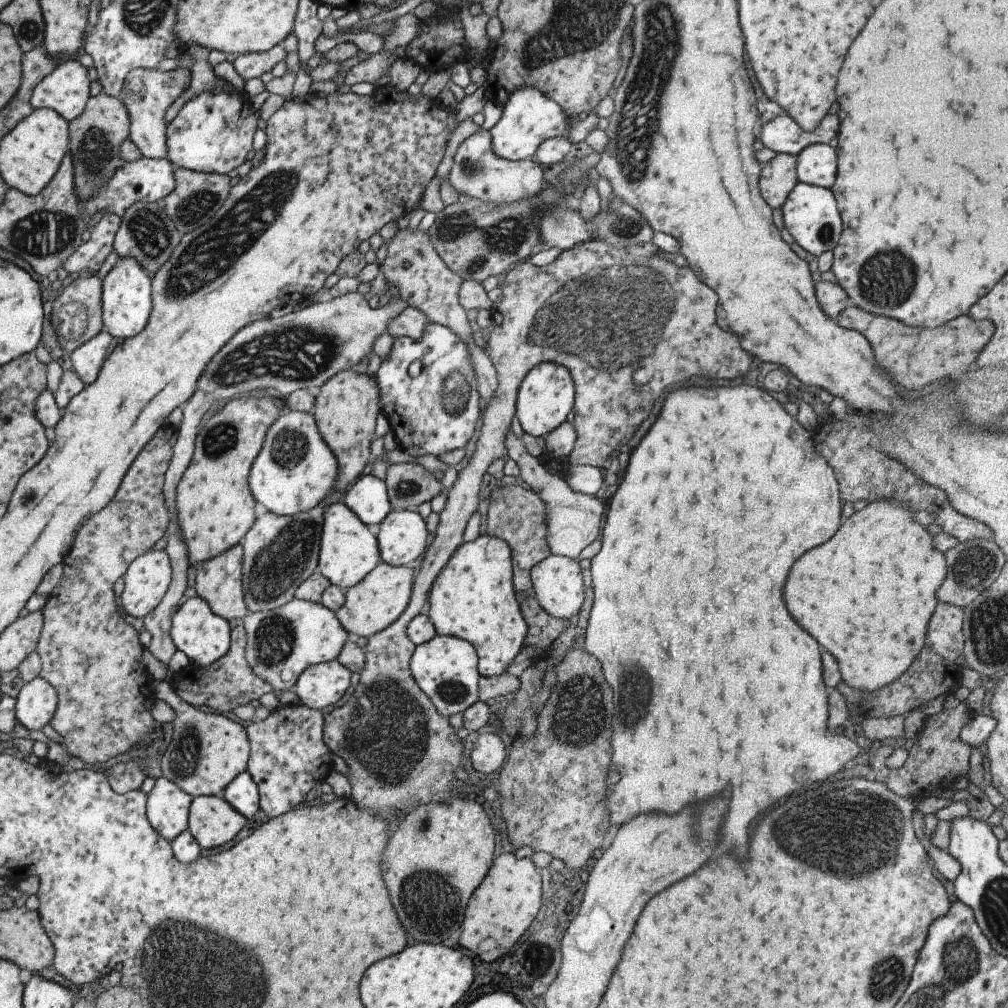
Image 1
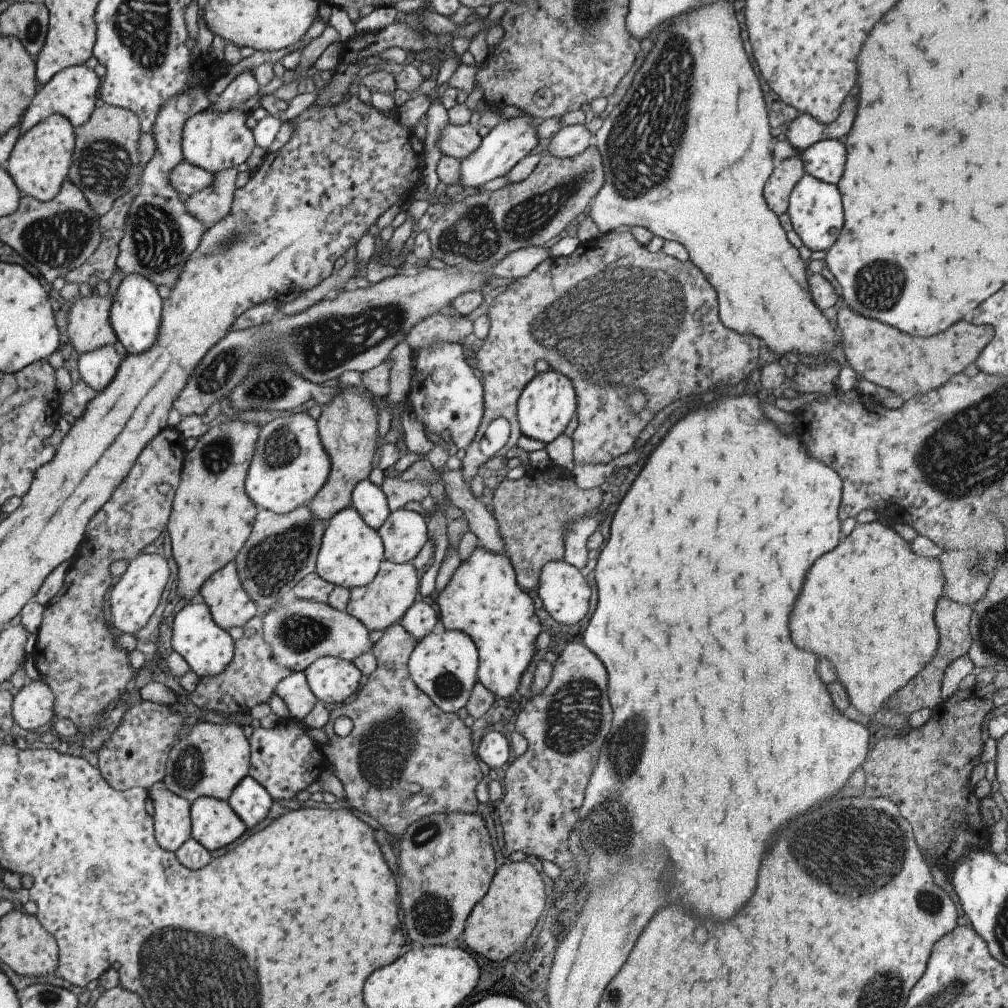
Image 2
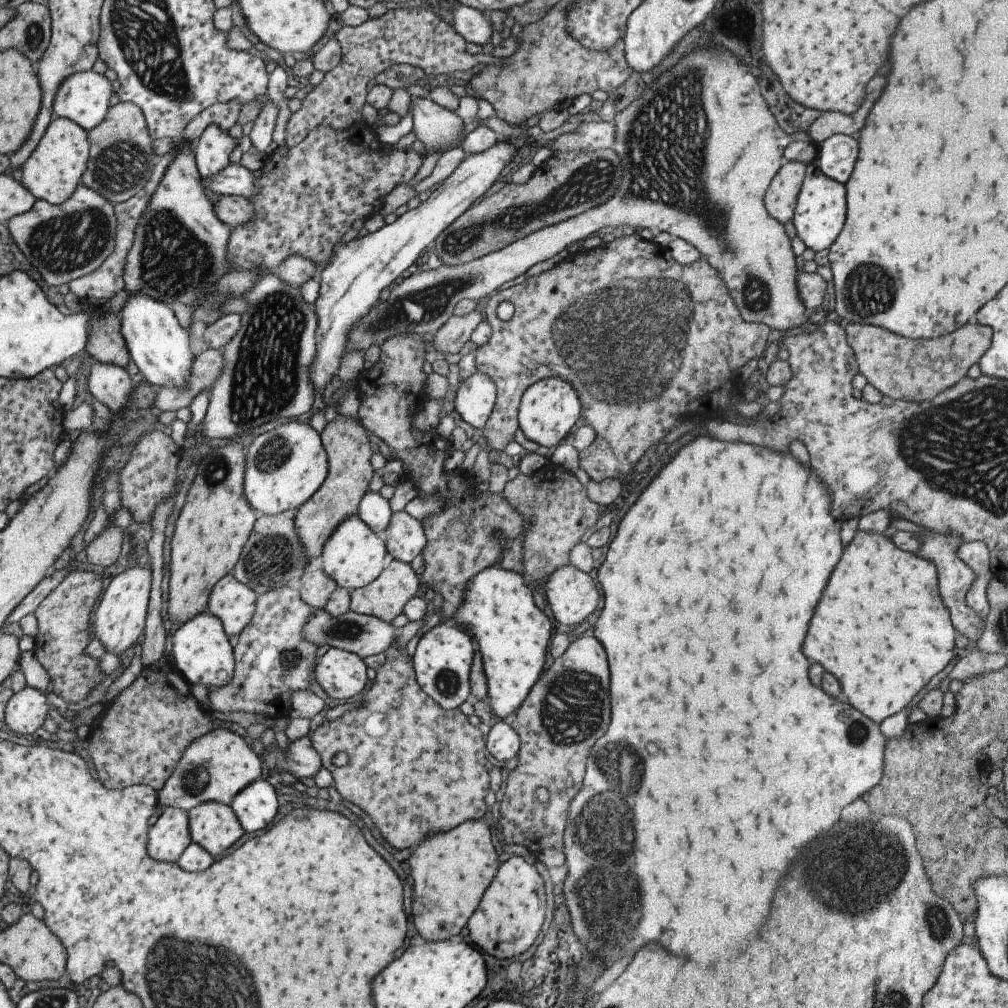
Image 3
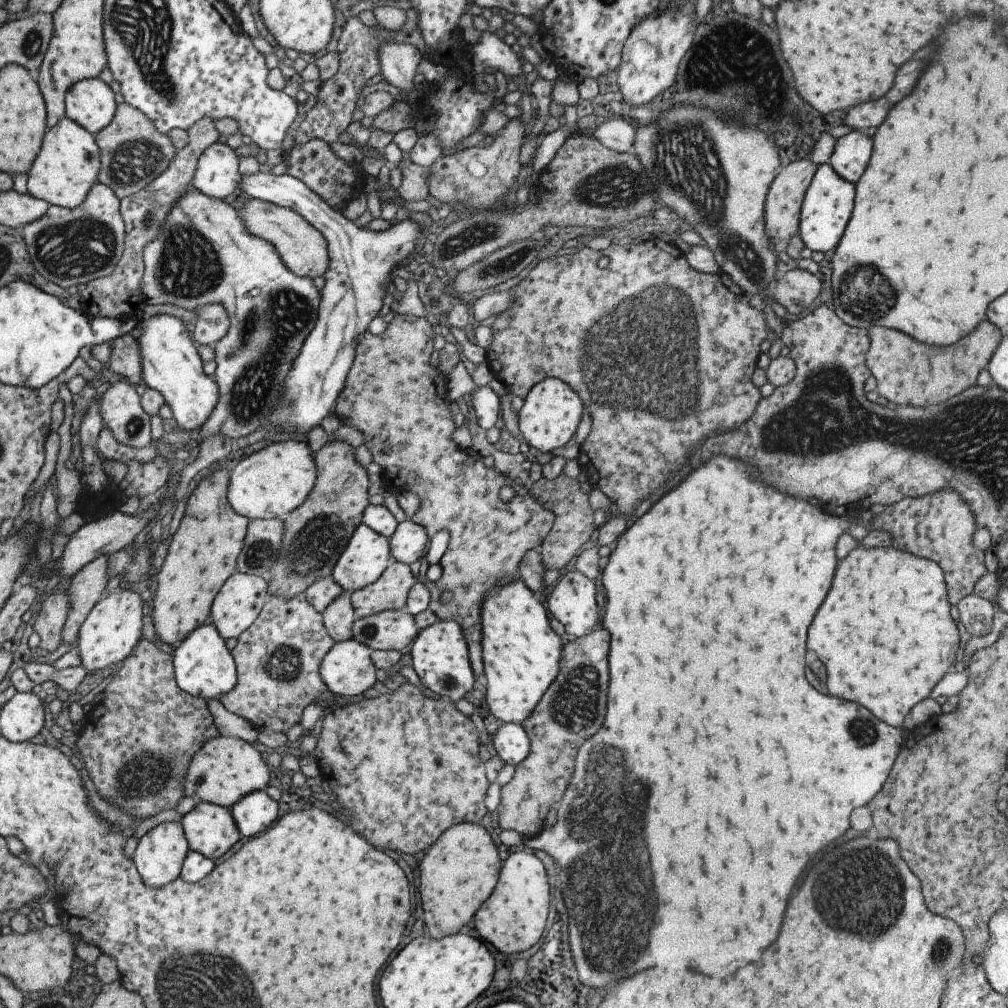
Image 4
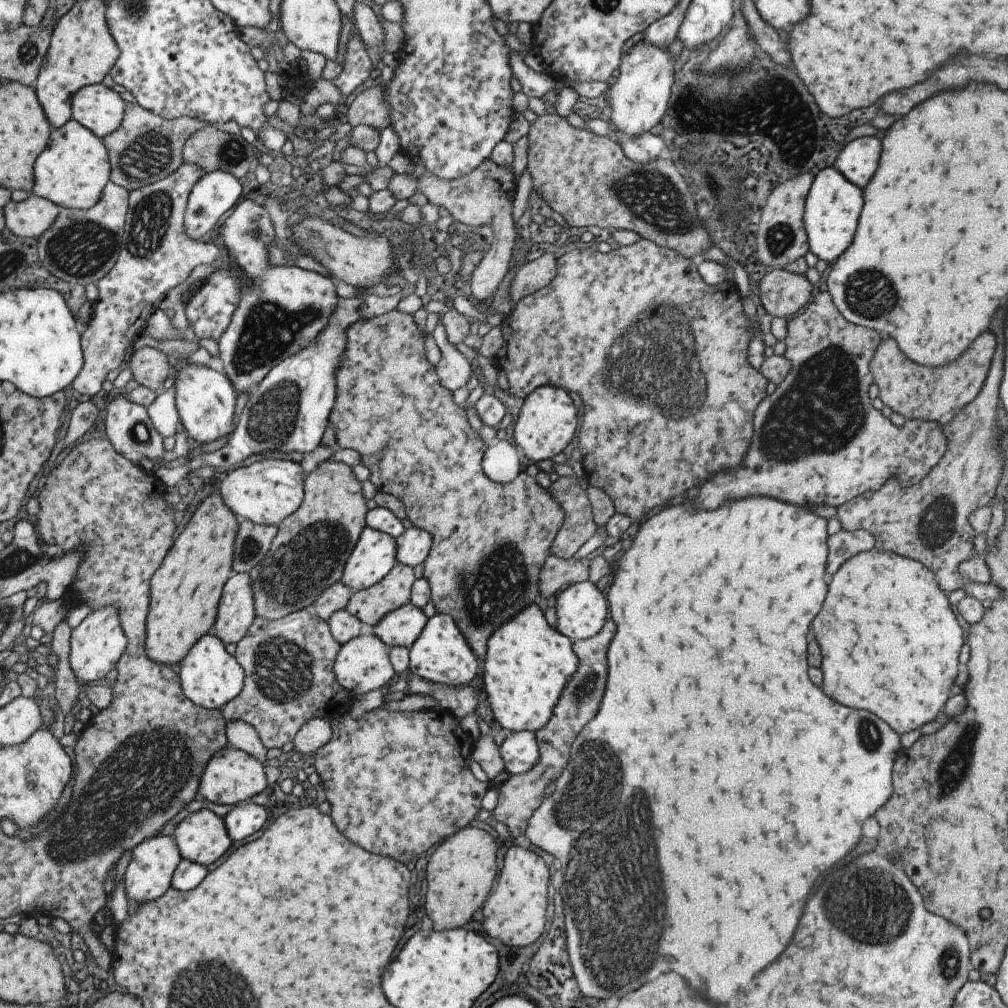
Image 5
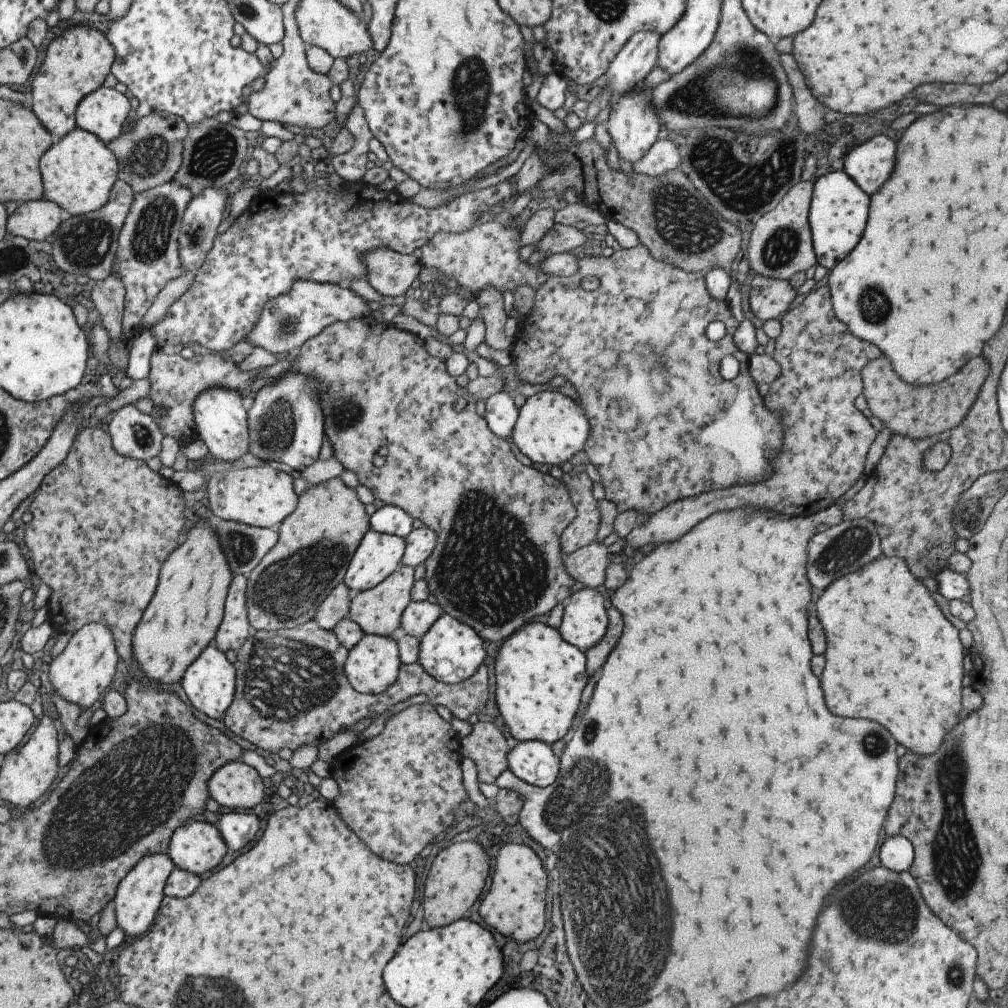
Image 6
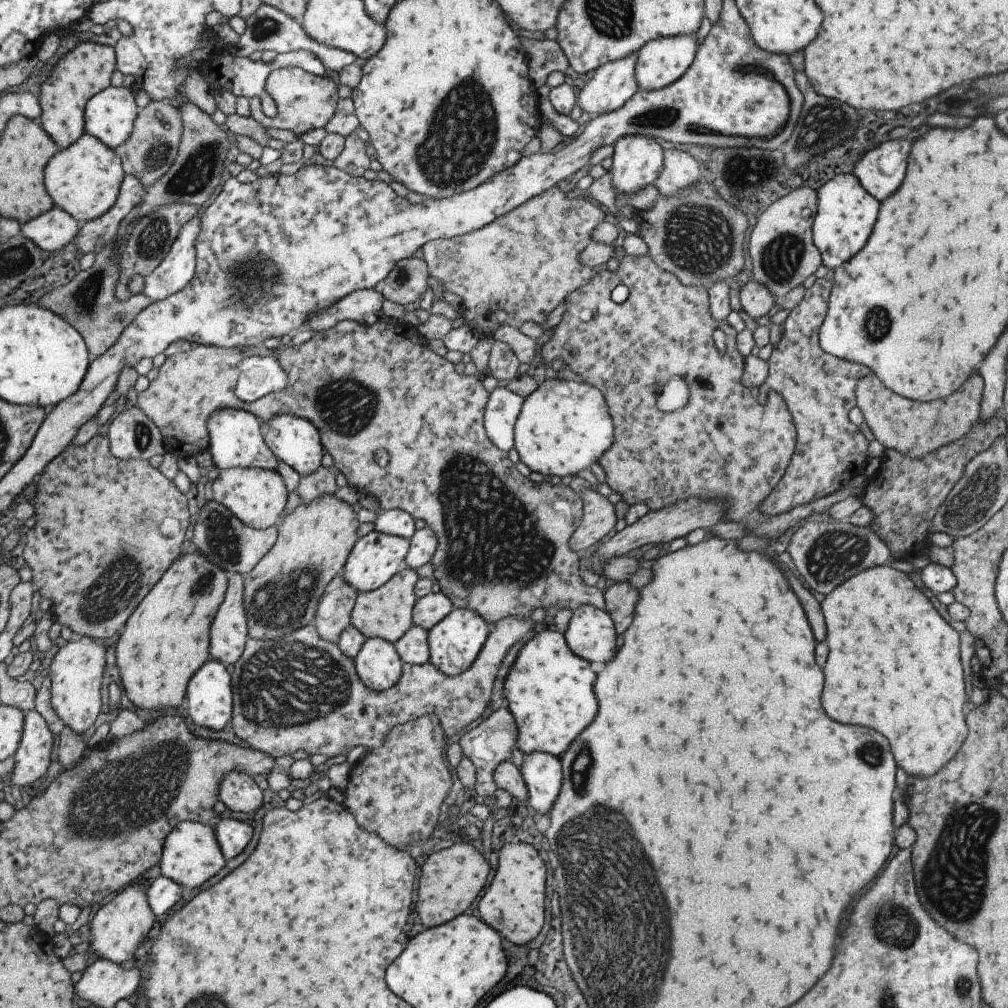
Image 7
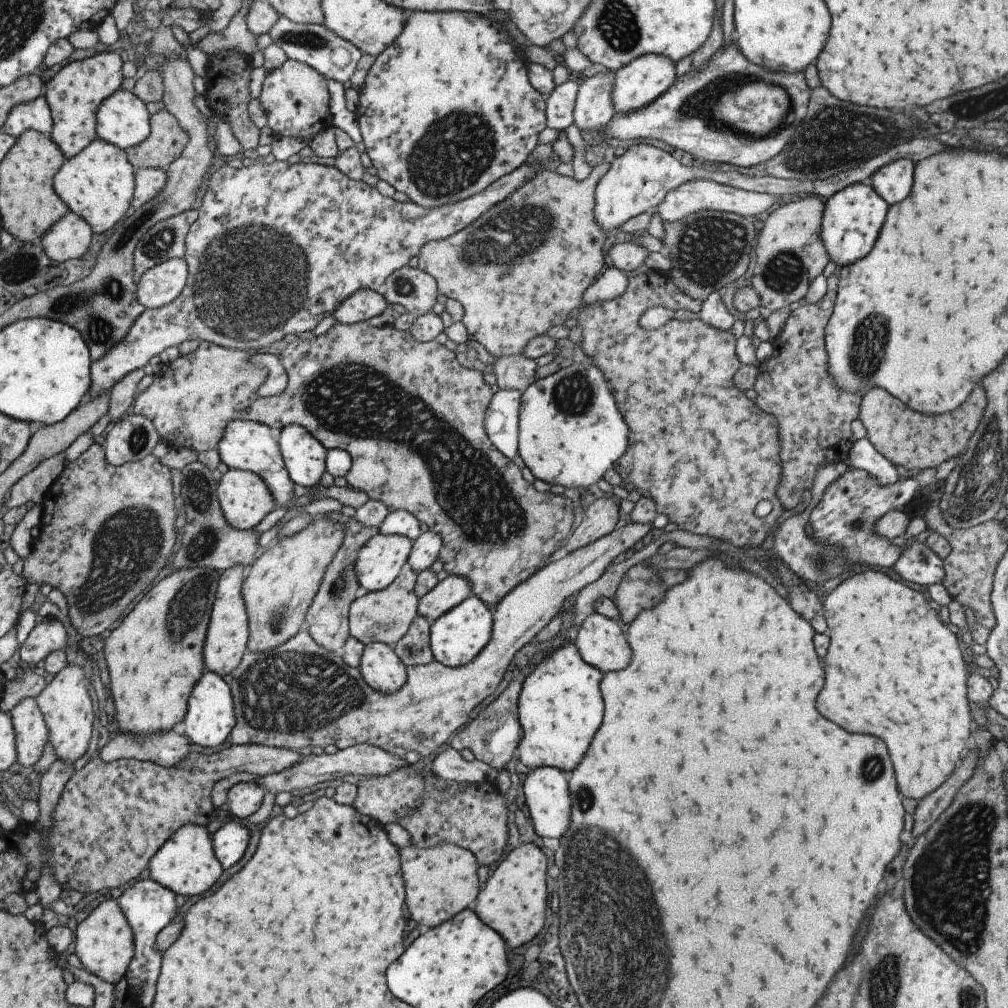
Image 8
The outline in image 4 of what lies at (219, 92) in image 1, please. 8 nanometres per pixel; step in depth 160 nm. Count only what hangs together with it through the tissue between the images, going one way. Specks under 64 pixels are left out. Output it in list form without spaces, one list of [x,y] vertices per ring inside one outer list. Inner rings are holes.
[[[211,143],[199,157],[191,186],[205,196],[224,201],[225,196],[238,192],[240,174],[237,173],[238,156],[234,150],[225,143]]]

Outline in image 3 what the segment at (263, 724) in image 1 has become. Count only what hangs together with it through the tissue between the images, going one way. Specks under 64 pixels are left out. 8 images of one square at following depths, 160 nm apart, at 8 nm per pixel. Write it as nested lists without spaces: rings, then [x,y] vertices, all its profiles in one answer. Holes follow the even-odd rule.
[[[309,735],[293,740],[287,748],[263,748],[261,762],[273,774],[287,772],[295,779],[314,777],[322,768],[319,754],[312,748]]]

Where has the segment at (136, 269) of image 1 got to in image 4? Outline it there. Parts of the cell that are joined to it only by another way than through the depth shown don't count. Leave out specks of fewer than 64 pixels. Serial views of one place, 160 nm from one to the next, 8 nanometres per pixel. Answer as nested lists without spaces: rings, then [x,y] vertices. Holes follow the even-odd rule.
[[[158,313],[139,320],[139,336],[135,340],[139,347],[141,380],[145,386],[156,390],[171,409],[174,421],[185,436],[189,430],[200,428],[207,415],[214,409],[218,388],[213,378],[208,378],[201,369],[202,360],[189,339],[183,319]]]

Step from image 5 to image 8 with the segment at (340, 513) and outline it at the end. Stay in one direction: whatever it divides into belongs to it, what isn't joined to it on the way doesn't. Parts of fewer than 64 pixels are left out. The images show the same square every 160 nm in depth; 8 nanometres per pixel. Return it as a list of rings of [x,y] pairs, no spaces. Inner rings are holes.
[[[317,514],[314,517],[302,530],[292,536],[281,537],[270,544],[268,548],[261,550],[256,561],[246,568],[241,594],[248,620],[246,648],[249,651],[271,650],[303,628],[306,610],[319,588],[322,576],[326,573],[327,565],[331,562],[335,553],[338,552],[344,539],[344,530],[341,524],[325,515]]]

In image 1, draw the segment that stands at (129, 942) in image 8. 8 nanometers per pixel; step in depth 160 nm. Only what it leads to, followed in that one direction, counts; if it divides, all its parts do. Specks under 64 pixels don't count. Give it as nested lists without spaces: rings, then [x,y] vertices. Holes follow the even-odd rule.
[[[165,777],[156,778],[146,794],[146,817],[151,828],[170,842],[187,828],[191,799],[174,782]]]

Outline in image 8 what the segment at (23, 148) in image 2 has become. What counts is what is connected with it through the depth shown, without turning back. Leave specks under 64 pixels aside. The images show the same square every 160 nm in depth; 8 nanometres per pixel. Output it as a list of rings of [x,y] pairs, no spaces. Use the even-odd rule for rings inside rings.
[[[95,138],[58,168],[53,178],[54,193],[98,236],[129,212],[134,169],[124,149]]]

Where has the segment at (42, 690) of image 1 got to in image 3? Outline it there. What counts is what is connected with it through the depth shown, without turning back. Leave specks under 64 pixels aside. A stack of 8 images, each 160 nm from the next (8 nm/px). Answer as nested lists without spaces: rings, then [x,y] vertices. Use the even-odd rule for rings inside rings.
[[[34,687],[15,693],[7,704],[4,724],[22,738],[30,738],[47,716],[47,698]]]

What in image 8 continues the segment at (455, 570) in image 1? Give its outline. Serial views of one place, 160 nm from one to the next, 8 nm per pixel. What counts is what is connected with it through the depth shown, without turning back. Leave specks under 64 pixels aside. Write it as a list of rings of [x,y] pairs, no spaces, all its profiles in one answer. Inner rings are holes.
[[[565,642],[551,649],[526,674],[518,696],[518,721],[522,738],[518,759],[529,768],[553,767],[567,774],[585,754],[591,736],[603,718],[599,683],[603,673],[580,657],[576,646]]]

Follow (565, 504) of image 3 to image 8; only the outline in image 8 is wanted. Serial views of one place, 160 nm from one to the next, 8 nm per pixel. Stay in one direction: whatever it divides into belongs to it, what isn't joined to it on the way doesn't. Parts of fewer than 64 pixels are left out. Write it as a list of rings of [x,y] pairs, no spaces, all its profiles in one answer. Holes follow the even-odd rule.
[[[597,497],[585,510],[575,530],[570,531],[564,545],[567,552],[584,547],[609,534],[617,522],[619,507],[610,498]]]

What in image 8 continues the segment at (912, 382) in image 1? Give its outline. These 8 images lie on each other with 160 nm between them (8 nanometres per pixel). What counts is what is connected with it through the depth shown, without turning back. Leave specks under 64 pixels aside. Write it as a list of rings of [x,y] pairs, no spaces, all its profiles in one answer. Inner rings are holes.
[[[975,386],[963,406],[957,406],[945,414],[928,415],[909,408],[891,398],[881,388],[869,387],[862,394],[858,406],[858,419],[866,430],[866,437],[872,442],[875,450],[891,464],[901,465],[907,470],[919,472],[923,468],[934,468],[966,449],[966,444],[975,432],[979,419],[985,408],[985,394],[981,386]]]

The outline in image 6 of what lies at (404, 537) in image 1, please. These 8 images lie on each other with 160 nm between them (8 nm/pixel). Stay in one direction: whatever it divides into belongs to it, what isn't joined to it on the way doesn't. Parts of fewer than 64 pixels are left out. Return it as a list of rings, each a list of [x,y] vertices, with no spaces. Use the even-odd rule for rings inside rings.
[[[427,527],[415,528],[404,538],[401,565],[415,567],[421,564],[436,545],[436,534]]]

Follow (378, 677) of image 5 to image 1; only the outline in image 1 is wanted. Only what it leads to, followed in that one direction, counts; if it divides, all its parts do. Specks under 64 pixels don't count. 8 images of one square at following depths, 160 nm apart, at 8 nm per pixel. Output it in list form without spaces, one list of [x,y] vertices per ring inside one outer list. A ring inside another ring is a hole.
[[[336,660],[312,664],[303,669],[292,688],[301,705],[321,710],[343,696],[351,682],[349,676],[350,672]]]

